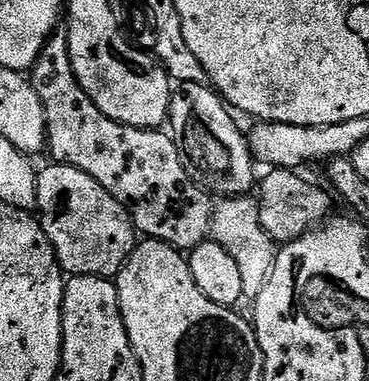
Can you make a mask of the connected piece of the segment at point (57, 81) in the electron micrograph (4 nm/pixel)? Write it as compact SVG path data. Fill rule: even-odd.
M57 27L52 36L48 39L48 44L42 50L42 54L36 59L36 64L30 70L30 79L34 90L38 94L38 98L42 102L42 110L46 114L46 130L48 131L48 142L46 145L47 155L52 155L51 159L57 164L65 164L66 166L74 166L78 170L82 170L82 174L90 174L90 178L94 178L94 182L98 182L98 186L102 186L102 190L106 190L106 194L110 194L117 202L132 215L132 222L136 225L136 231L141 237L150 240L160 240L163 244L171 244L180 252L185 254L197 248L203 240L209 239L209 224L211 222L213 205L210 203L209 197L204 189L199 188L190 178L190 174L186 174L186 170L182 166L182 158L178 154L178 146L174 146L171 135L167 131L157 130L155 128L135 128L134 126L124 126L119 124L117 120L111 120L106 114L102 114L102 110L98 110L98 106L90 98L90 94L86 94L86 90L82 90L82 86L78 82L78 78L74 74L74 66L70 58L70 42L68 41L67 27Z

